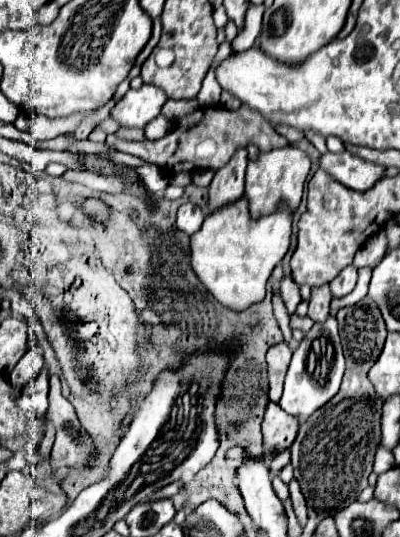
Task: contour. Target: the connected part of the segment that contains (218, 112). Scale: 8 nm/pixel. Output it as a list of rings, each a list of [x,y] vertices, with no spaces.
[[[212,106],[212,108],[198,108],[194,114],[188,114],[186,118],[180,118],[176,122],[176,126],[160,140],[150,142],[150,140],[142,140],[142,142],[128,142],[128,140],[120,140],[116,138],[116,134],[110,134],[106,138],[108,144],[112,144],[116,150],[120,152],[128,152],[134,156],[144,158],[150,164],[156,164],[160,168],[166,168],[170,172],[192,172],[196,168],[210,168],[210,170],[218,170],[222,166],[228,164],[228,160],[232,158],[232,154],[240,148],[246,148],[248,144],[258,146],[260,152],[268,152],[274,148],[282,148],[288,146],[288,140],[284,136],[280,136],[272,124],[268,124],[262,114],[254,114],[254,110],[250,110],[248,106],[240,106],[238,110],[226,110],[220,106]]]

